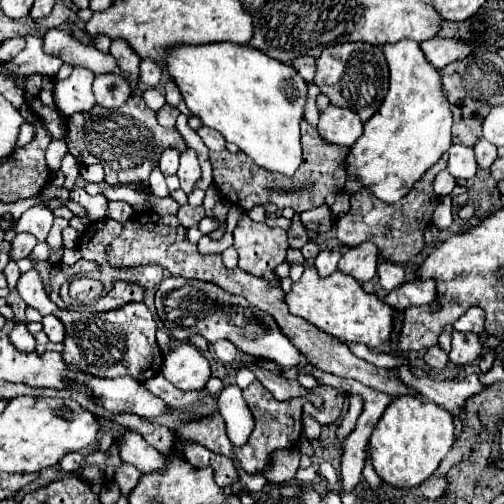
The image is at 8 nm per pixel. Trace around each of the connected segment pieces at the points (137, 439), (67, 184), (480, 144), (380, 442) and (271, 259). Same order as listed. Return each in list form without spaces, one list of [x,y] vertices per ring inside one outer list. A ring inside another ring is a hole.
[[[122,431],[116,437],[116,443],[120,449],[120,459],[140,469],[140,473],[152,473],[154,469],[158,471],[166,465],[166,457],[150,447],[136,431]]]
[[[66,155],[66,157],[62,159],[60,171],[66,175],[66,181],[64,181],[64,185],[62,185],[64,189],[72,191],[72,187],[74,187],[74,183],[76,183],[76,179],[78,179],[78,169],[80,169],[80,165],[78,165],[78,161],[76,161],[74,157]]]
[[[482,137],[480,141],[476,141],[474,153],[476,153],[476,159],[478,159],[480,169],[488,169],[488,167],[494,163],[494,159],[498,157],[498,155],[496,155],[496,147],[494,147],[490,141],[486,141],[484,137]]]
[[[414,395],[396,397],[380,417],[370,435],[370,459],[378,477],[390,487],[416,487],[440,465],[454,443],[454,419],[434,403],[424,403]]]
[[[242,213],[242,219],[234,229],[234,249],[240,255],[240,269],[278,285],[278,277],[272,275],[272,271],[286,259],[286,231],[256,223]]]

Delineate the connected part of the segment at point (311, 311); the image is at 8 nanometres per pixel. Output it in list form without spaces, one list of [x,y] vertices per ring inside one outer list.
[[[306,267],[300,281],[292,283],[290,291],[284,295],[284,303],[288,305],[288,311],[292,315],[312,323],[316,329],[324,331],[326,335],[344,345],[364,343],[374,349],[382,343],[388,343],[392,333],[394,309],[382,303],[376,295],[364,293],[362,285],[342,271],[334,271],[328,277],[320,277],[314,267]]]

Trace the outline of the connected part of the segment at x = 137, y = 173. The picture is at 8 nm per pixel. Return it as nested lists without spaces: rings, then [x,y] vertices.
[[[132,95],[120,109],[104,109],[94,105],[86,113],[74,113],[68,119],[66,133],[68,153],[74,155],[80,163],[100,163],[106,173],[108,185],[136,185],[148,179],[154,169],[162,147],[186,149],[186,143],[178,129],[164,129],[156,121],[156,111],[152,111],[144,99]]]

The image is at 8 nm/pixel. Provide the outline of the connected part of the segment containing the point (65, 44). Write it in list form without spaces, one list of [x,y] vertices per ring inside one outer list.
[[[50,29],[44,35],[44,51],[54,57],[60,57],[64,63],[72,67],[86,67],[94,71],[94,75],[106,75],[106,73],[118,75],[130,85],[132,93],[138,89],[138,81],[120,71],[116,59],[110,53],[102,53],[94,45],[84,45],[62,29]]]

